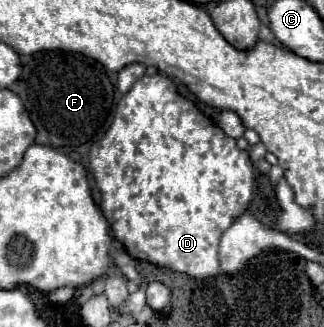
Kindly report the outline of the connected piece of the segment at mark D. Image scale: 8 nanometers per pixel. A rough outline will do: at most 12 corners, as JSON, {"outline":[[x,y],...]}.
{"outline":[[164,74],[90,148],[130,256],[196,280],[254,172]]}

